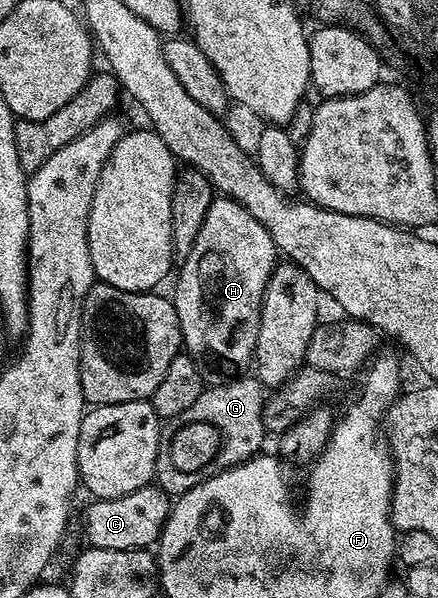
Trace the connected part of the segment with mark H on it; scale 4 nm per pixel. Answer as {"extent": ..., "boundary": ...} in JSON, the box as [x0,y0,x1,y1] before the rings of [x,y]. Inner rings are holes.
{"extent":[172,198,276,377],"boundary":[[[215,198],[214,204],[196,233],[196,241],[186,259],[181,260],[178,271],[178,284],[174,287],[172,302],[180,317],[182,346],[185,354],[198,362],[203,372],[218,375],[214,377],[234,377],[246,366],[251,366],[256,337],[260,329],[260,309],[266,283],[276,266],[276,248],[268,229],[248,213],[235,199]]]}

